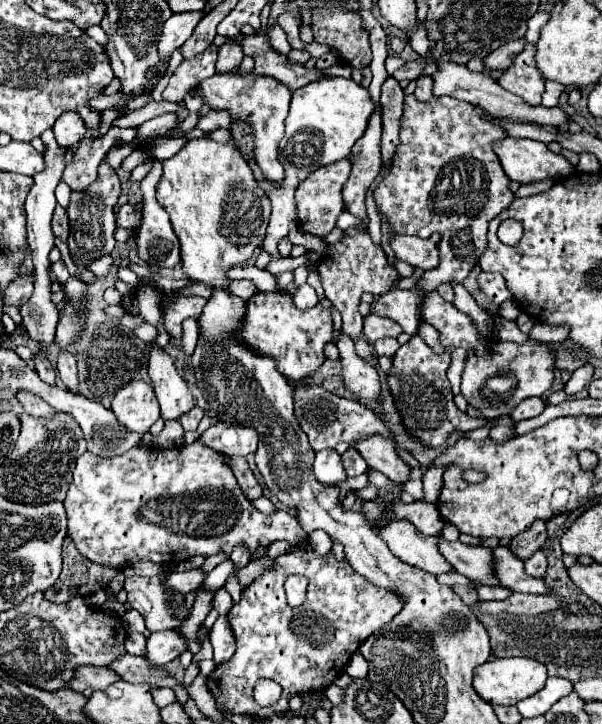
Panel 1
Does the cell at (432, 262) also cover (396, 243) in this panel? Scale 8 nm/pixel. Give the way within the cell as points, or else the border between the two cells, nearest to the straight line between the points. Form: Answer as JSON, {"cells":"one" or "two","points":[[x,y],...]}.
{"cells":"one","points":[[414,258]]}

